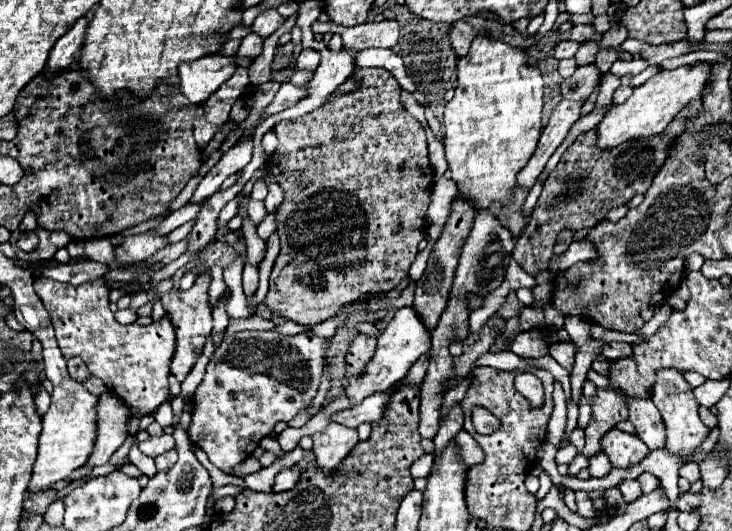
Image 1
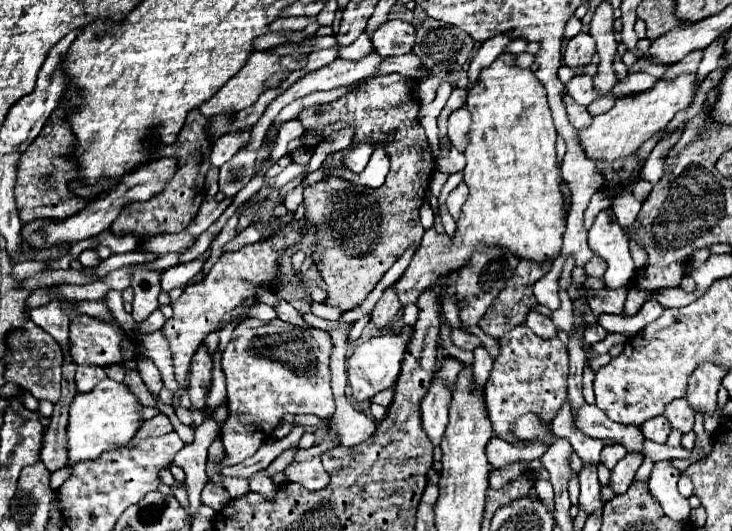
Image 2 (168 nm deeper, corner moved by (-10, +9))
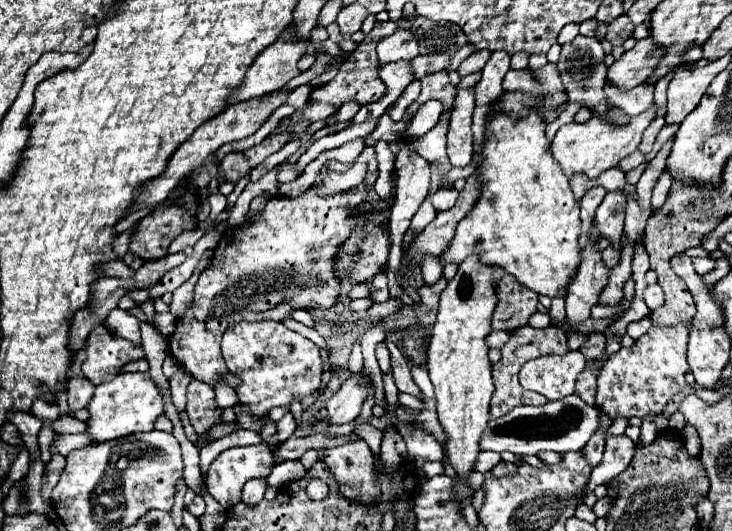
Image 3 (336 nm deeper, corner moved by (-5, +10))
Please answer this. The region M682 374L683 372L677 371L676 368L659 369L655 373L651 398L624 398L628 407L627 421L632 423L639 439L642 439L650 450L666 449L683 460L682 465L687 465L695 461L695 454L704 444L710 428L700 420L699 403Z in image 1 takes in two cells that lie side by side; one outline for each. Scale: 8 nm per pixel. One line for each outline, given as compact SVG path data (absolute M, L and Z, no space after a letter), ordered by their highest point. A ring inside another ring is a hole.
M676 368L657 370L651 393L651 401L654 402L654 405L660 411L660 416L665 425L665 444L663 444L663 449L680 458L680 460L683 460L682 465L687 465L687 463L695 461L695 454L701 449L702 444L704 444L704 440L710 433L710 428L706 427L706 424L700 420L700 416L698 416L699 403L697 403L693 395L692 387L684 380L685 378L682 374L683 372L677 371Z
M624 396L628 407L627 421L632 423L639 439L650 450L663 448L665 444L665 425L660 411L651 398L631 398Z

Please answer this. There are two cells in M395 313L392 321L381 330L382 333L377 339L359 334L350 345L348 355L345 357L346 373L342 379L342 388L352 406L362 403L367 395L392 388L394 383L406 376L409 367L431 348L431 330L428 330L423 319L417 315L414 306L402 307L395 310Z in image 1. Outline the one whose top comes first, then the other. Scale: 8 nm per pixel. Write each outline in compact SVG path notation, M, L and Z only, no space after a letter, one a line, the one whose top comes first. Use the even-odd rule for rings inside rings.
M402 307L395 310L394 318L388 323L388 326L381 330L377 338L376 352L372 356L372 361L364 366L360 376L351 376L347 390L344 391L346 397L352 406L362 403L367 395L376 394L376 391L385 391L392 388L394 383L399 382L408 373L409 367L421 357L427 354L431 348L431 330L425 326L420 315L417 315L416 309L412 307Z
M359 334L350 345L346 355L346 373L342 379L342 388L347 390L351 376L360 376L364 366L372 361L376 352L377 339L373 336Z

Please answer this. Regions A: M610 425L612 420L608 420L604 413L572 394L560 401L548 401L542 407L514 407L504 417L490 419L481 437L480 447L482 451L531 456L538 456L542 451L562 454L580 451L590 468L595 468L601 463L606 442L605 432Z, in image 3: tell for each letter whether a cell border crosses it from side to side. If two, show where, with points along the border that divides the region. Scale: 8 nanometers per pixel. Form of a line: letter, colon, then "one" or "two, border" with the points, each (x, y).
A: two, border (600, 413), (601, 422), (599, 428), (580, 450)

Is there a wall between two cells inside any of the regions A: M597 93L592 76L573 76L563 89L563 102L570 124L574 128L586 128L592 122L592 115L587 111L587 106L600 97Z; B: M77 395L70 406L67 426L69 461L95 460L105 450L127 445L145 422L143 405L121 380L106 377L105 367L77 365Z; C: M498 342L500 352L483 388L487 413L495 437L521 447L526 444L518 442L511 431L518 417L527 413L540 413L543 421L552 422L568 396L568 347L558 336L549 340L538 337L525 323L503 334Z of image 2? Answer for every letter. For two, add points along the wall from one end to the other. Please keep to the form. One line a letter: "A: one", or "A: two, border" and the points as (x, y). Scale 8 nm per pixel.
A: two, border (566, 86), (569, 94), (578, 103), (586, 107)
B: two, border (107, 377), (104, 377), (91, 390), (77, 394)
C: one

